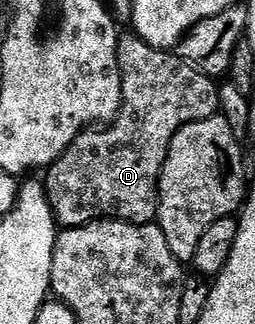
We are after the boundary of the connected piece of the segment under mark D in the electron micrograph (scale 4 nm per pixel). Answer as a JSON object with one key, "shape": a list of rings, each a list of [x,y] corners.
{"shape":[[[135,33],[121,34],[120,48],[118,49],[118,65],[122,73],[122,105],[115,119],[103,129],[85,129],[68,146],[66,153],[62,153],[62,157],[58,161],[54,161],[51,167],[47,168],[45,175],[48,176],[43,176],[42,182],[44,184],[44,192],[48,198],[48,204],[52,210],[52,215],[56,218],[57,224],[61,228],[81,227],[87,223],[95,223],[97,219],[120,219],[123,223],[153,222],[160,208],[160,174],[164,168],[166,157],[170,153],[170,141],[174,141],[178,129],[182,129],[194,121],[206,121],[220,110],[219,86],[213,76],[204,75],[194,65],[190,65],[185,59],[180,58],[179,54],[173,53],[172,51],[159,51],[150,45],[146,45],[146,41],[142,41],[140,36]]]}

